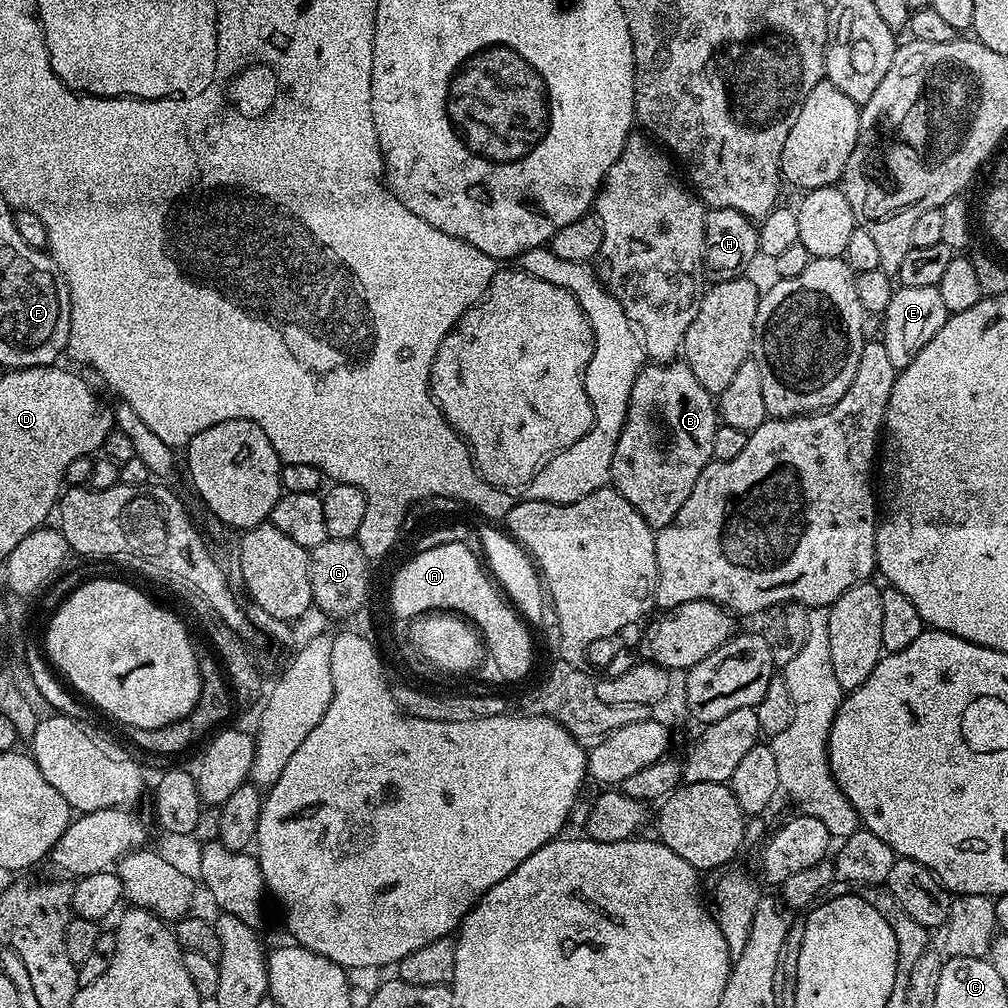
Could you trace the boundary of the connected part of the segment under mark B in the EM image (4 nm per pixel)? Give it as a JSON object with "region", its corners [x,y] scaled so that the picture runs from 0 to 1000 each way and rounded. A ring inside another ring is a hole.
{"region":[[[678,359],[666,361],[640,360],[635,370],[629,375],[625,387],[621,417],[617,429],[613,431],[613,440],[609,442],[607,454],[606,479],[615,488],[633,510],[649,526],[660,524],[677,506],[677,498],[685,494],[692,470],[706,456],[708,431],[712,424],[712,405],[708,400],[707,390],[701,389],[688,375],[685,363]]]}

